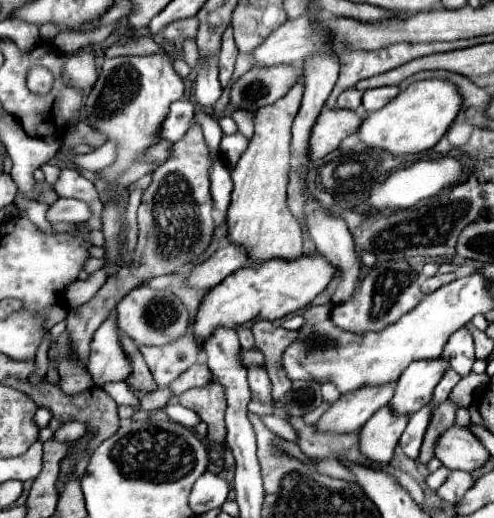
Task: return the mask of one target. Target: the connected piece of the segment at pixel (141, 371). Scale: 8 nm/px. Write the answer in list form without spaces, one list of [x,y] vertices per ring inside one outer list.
[[[122,337],[122,347],[124,347],[124,351],[126,351],[126,355],[128,355],[128,359],[132,361],[132,367],[134,367],[134,371],[132,371],[132,375],[126,383],[136,391],[146,391],[146,393],[156,391],[158,385],[156,385],[148,365],[144,363],[144,359],[140,355],[140,349],[136,345],[132,345],[130,339],[124,339],[124,337]]]

